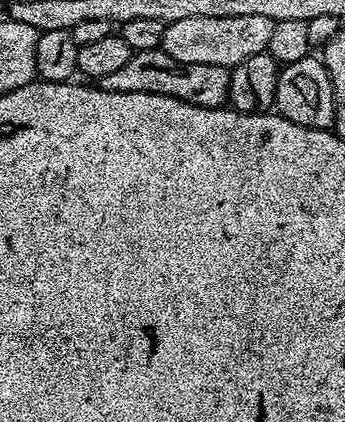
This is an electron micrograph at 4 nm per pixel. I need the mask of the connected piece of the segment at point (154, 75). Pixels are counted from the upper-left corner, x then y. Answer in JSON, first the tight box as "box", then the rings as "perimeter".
{"box":[99,49,230,108],"perimeter":[[[163,49],[138,50],[116,70],[99,79],[101,89],[107,92],[147,92],[159,96],[171,96],[192,106],[221,108],[229,100],[230,67],[219,64],[183,64],[171,60]]]}

